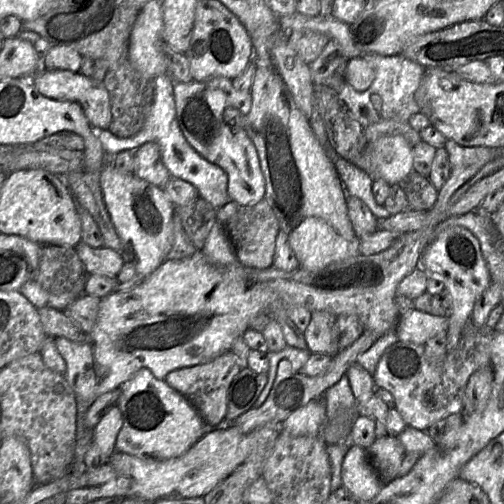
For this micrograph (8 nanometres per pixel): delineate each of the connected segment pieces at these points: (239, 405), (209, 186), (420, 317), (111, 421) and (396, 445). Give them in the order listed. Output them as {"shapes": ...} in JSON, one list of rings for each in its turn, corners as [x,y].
{"shapes":[[[[242,368],[233,378],[227,390],[225,422],[232,423],[249,410],[267,382],[267,374]]],[[[161,74],[155,78],[153,102],[145,122],[137,134],[129,138],[119,138],[108,129],[101,129],[96,130],[97,137],[103,150],[109,155],[115,155],[124,150],[135,151],[147,142],[155,142],[159,147],[161,161],[170,177],[190,183],[198,190],[199,197],[218,209],[230,200],[227,192],[227,174],[222,168],[199,155],[184,137],[176,119],[174,84],[175,82],[167,74]]],[[[415,308],[400,315],[395,326],[400,341],[425,345],[428,339],[440,332],[449,338],[449,323],[446,316],[434,316]]],[[[113,406],[95,426],[92,433],[92,444],[95,445],[104,463],[115,450],[115,441],[123,425],[123,419],[118,406]]],[[[385,435],[375,439],[367,448],[371,463],[384,484],[398,477],[406,450],[397,436]]]]}

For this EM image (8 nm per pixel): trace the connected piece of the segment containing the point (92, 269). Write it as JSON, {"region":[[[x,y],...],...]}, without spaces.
{"region":[[[80,241],[75,246],[75,251],[84,265],[87,275],[99,274],[116,277],[126,262],[121,253],[105,246],[93,248]]]}

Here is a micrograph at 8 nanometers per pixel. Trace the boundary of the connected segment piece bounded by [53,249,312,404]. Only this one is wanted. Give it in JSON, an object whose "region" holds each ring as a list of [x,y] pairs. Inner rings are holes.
{"region":[[[198,249],[185,259],[166,259],[131,289],[112,291],[100,299],[96,323],[83,341],[53,337],[65,361],[65,378],[75,393],[76,404],[77,401],[94,402],[101,394],[120,388],[141,368],[148,369],[155,378],[162,380],[175,369],[210,362],[231,351],[234,341],[243,336],[250,328],[250,322],[260,313],[273,318],[276,309],[284,309],[299,330],[304,332],[310,324],[312,312],[266,283],[253,281],[249,270],[250,267],[239,262],[227,267],[217,266]]]}

